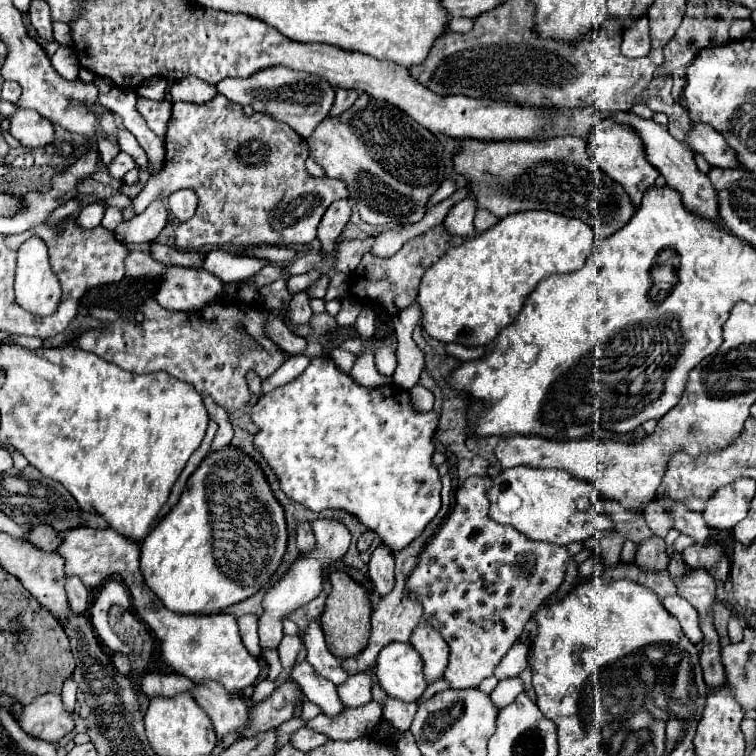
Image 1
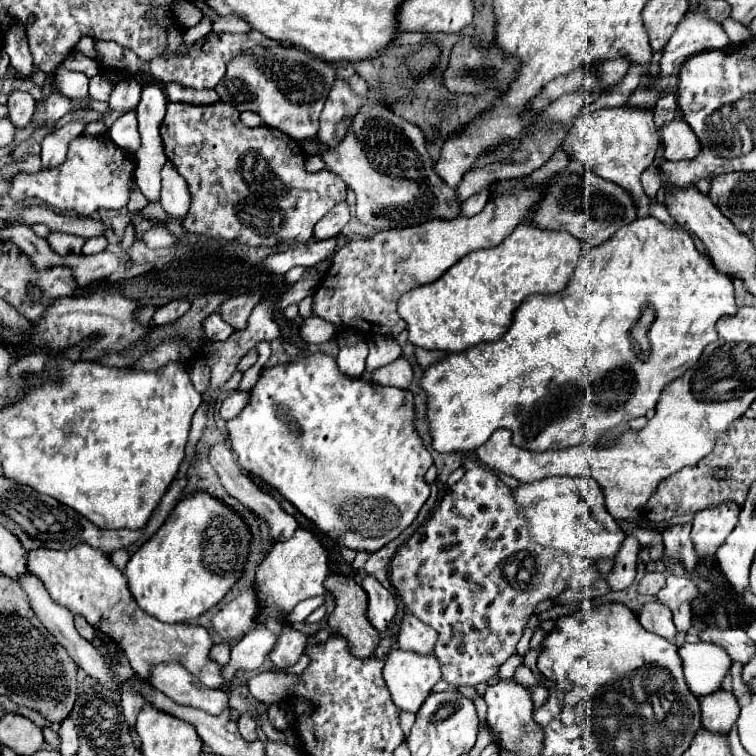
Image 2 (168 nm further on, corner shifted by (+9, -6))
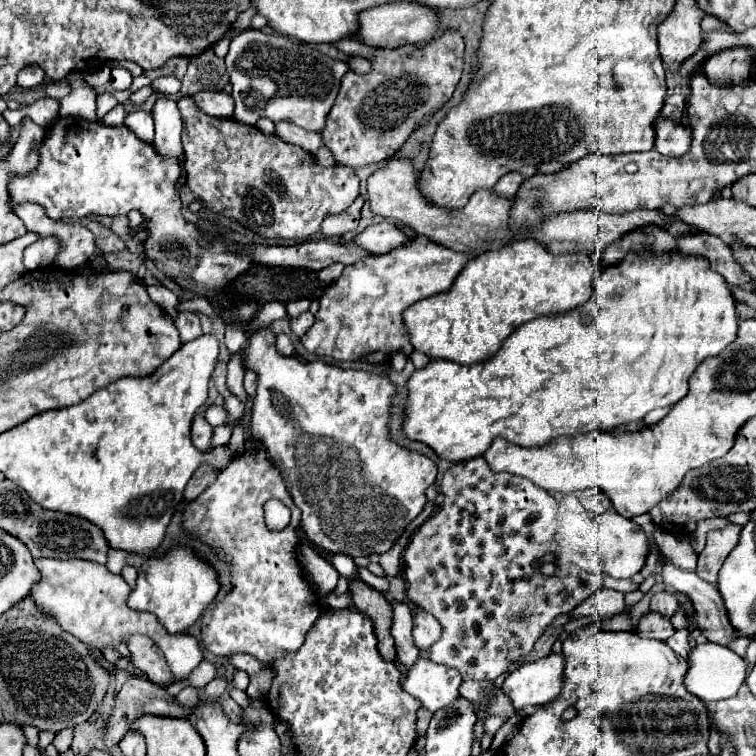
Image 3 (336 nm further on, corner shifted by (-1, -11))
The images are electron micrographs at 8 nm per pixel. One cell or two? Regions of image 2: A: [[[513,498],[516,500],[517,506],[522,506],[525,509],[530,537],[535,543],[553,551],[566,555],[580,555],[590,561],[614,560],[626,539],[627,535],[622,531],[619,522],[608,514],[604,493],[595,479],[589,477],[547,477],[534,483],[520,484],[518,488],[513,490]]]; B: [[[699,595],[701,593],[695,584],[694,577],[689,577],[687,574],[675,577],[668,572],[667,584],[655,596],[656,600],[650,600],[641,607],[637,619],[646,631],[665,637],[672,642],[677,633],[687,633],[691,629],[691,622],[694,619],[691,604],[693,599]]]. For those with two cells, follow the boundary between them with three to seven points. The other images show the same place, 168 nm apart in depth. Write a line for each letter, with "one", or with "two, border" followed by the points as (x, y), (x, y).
A: one
B: two, border (656, 599), (671, 612), (672, 622), (677, 632)

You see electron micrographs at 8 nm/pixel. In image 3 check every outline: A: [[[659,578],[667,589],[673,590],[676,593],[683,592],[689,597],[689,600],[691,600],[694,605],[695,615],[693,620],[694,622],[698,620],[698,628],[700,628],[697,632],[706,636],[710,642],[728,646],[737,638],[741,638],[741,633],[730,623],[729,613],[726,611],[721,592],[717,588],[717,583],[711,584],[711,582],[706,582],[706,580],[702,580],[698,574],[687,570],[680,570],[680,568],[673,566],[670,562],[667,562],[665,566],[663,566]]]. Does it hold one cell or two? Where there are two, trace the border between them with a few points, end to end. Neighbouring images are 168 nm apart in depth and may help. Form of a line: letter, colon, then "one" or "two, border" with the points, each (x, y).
A: one

